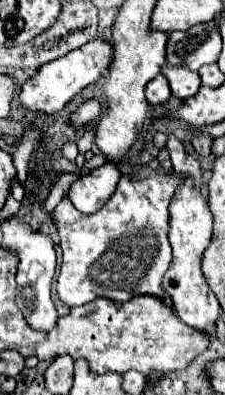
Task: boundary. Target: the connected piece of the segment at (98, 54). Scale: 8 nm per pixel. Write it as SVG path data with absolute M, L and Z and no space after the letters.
M95 38L89 44L73 50L73 52L69 52L69 54L65 54L53 62L47 62L45 66L41 66L37 70L37 74L33 78L29 78L21 86L21 94L19 94L21 106L29 112L41 112L41 114L55 114L55 112L63 110L63 106L75 94L79 94L85 86L93 84L109 68L111 50L113 50L113 46L109 42Z

